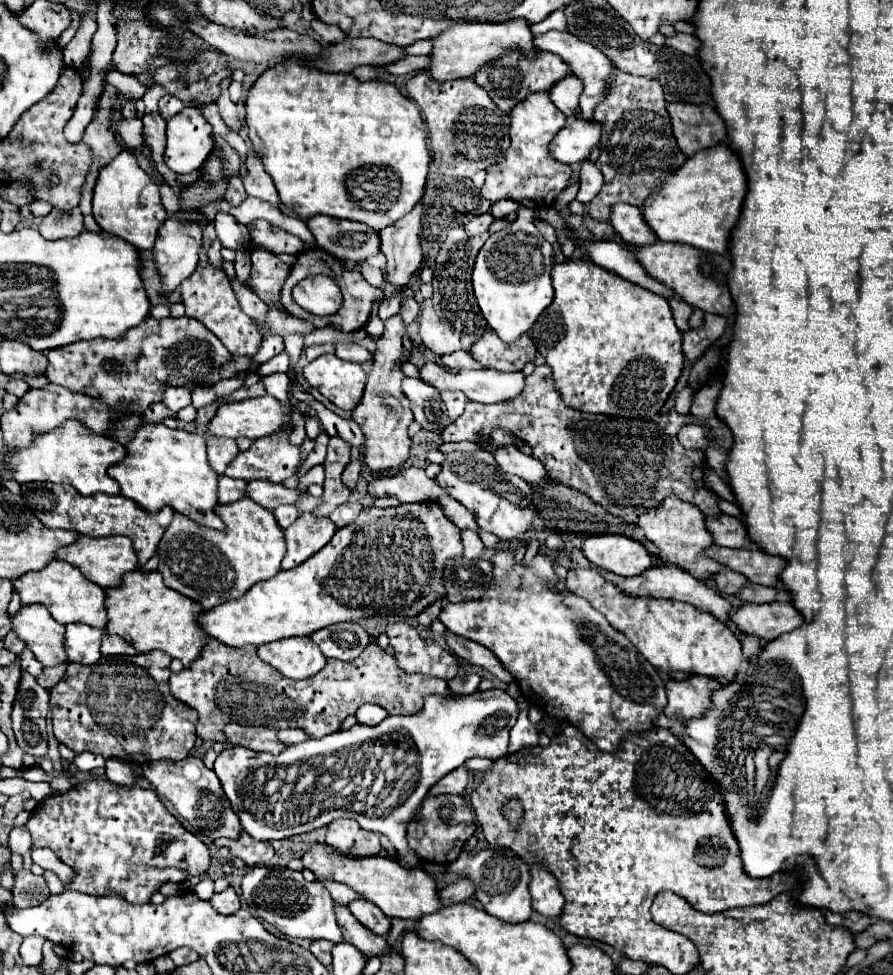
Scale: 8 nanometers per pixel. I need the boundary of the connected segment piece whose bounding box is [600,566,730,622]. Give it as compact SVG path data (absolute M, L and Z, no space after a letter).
M652 566L650 570L646 570L646 574L638 574L634 578L622 578L622 576L614 576L606 570L600 570L604 574L604 578L608 582L614 582L620 590L628 592L628 594L638 594L638 596L656 596L656 598L672 598L672 600L680 600L680 602L688 602L700 610L706 610L710 614L714 614L718 620L726 622L726 610L730 610L730 602L724 600L716 590L708 588L704 582L692 578L690 574L686 574L684 570L678 570L674 566Z

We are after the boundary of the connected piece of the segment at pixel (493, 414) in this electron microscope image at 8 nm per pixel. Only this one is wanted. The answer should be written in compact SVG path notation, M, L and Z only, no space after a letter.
M538 362L526 378L522 394L498 404L466 402L464 414L442 430L444 442L474 442L478 432L504 428L532 448L536 460L544 464L548 476L560 484L572 486L590 496L596 504L624 522L638 522L638 514L654 508L664 496L674 494L702 510L706 516L718 516L718 496L704 484L704 454L686 450L678 442L678 430L692 422L690 414L680 416L674 410L650 420L624 420L602 414L584 414L568 408L554 388L550 366Z

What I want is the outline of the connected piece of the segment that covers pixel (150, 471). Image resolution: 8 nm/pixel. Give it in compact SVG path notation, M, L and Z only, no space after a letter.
M142 424L124 448L124 460L108 468L108 476L120 484L122 496L134 500L148 512L170 506L198 524L222 530L224 522L214 514L214 506L218 504L218 474L210 470L202 436L170 430L166 424Z

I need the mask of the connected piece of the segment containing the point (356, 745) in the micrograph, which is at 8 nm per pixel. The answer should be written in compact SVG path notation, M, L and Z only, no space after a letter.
M496 688L484 692L478 690L470 696L426 696L422 710L416 714L388 716L376 726L356 724L350 730L340 730L320 740L308 738L306 742L284 748L278 756L264 752L258 754L240 746L224 748L214 762L214 772L222 784L226 798L238 814L244 832L258 840L282 840L294 834L328 826L336 818L354 818L360 828L388 836L396 848L396 858L404 868L420 868L424 860L418 858L406 840L406 826L414 816L414 810L418 810L428 790L442 776L456 770L466 760L474 756L490 760L506 756L510 726L514 726L518 720L518 710L518 702L504 690Z

